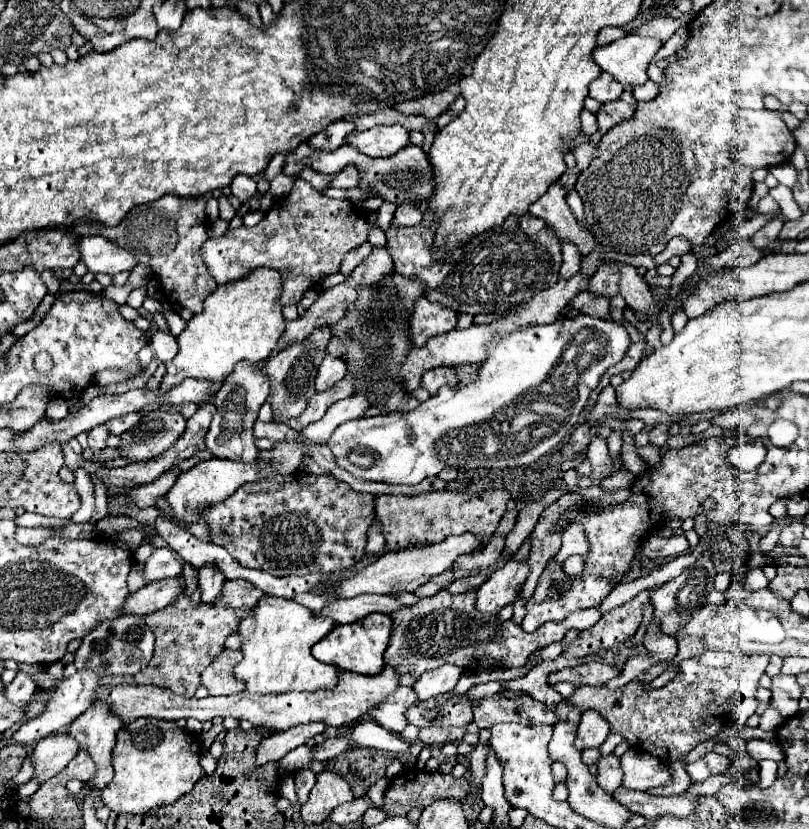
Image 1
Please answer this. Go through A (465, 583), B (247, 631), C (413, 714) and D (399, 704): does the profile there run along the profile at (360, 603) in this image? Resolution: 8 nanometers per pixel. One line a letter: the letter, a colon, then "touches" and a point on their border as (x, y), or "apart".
A: apart
B: touches (326, 616)
C: apart
D: apart

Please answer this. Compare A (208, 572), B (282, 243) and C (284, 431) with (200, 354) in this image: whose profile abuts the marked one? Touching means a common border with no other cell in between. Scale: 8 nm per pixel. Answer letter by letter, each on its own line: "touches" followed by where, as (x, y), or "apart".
A: apart
B: touches (256, 268)
C: apart

